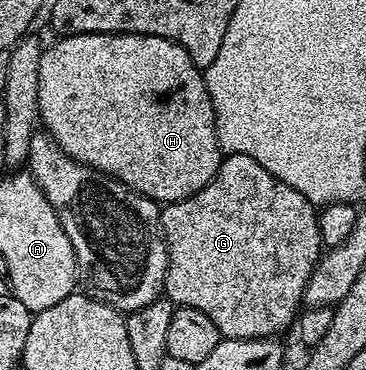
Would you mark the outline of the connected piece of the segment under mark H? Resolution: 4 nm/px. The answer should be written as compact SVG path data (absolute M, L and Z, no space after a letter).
M74 32L70 36L60 36L57 44L47 45L42 54L42 62L38 66L38 110L43 131L54 137L61 152L70 158L82 162L91 168L97 168L113 181L122 183L130 190L155 200L161 205L173 204L179 200L198 194L216 177L216 171L222 159L222 149L216 137L216 115L208 87L204 81L204 73L196 63L172 40L157 36L143 36L129 32Z

